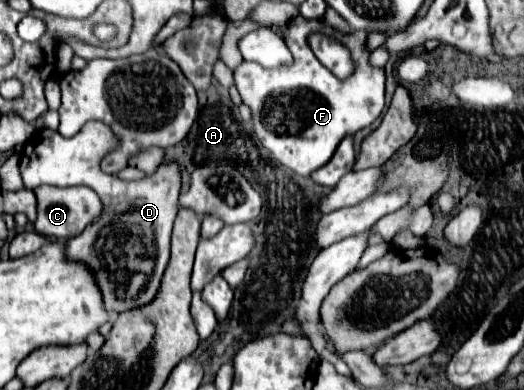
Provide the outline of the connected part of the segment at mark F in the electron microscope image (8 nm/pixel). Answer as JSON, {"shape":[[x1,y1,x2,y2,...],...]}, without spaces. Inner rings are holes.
{"shape":[[303,16,293,18,291,22,285,24,285,30,279,32,279,36,287,42,295,56,295,64,289,68,263,68,257,62,243,62,235,68,235,86,241,94,241,100,251,108,251,118,253,118,253,128,261,144,273,152,273,156,287,168,295,170,297,174,309,176,313,170,321,168,329,158,333,156,337,144,347,136,353,134,365,126,369,126,373,120,379,118,385,106,385,72,383,68,373,68,369,62,369,50,367,50,367,34,361,30,351,30,351,34,341,34,333,30,325,20,307,20],[319,30,325,34,331,34,345,42,351,48,353,60,355,60,355,72,347,80,337,80,313,54,313,50,307,44,307,34]]}

